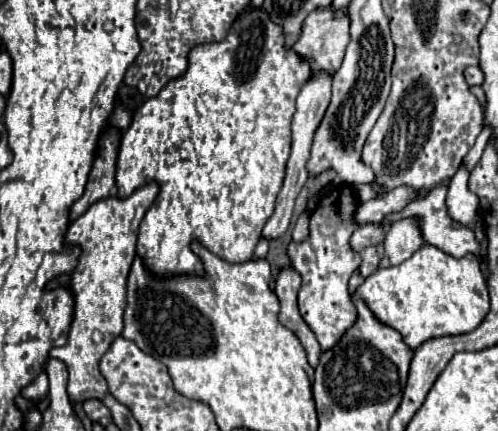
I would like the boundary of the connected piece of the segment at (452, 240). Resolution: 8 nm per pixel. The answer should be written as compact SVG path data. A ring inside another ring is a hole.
M440 186L436 188L436 192L430 192L426 198L420 198L420 200L412 200L408 202L402 212L394 212L394 214L388 214L382 224L392 224L392 222L398 222L398 220L404 220L404 218L416 218L418 220L418 226L420 226L420 232L422 232L422 238L426 244L432 244L440 250L444 250L446 254L450 252L450 256L454 258L462 258L466 254L474 254L478 260L482 260L480 256L480 242L476 240L474 232L464 228L462 224L454 222L448 212L446 212L446 204L444 204L444 198L446 198L446 186Z

